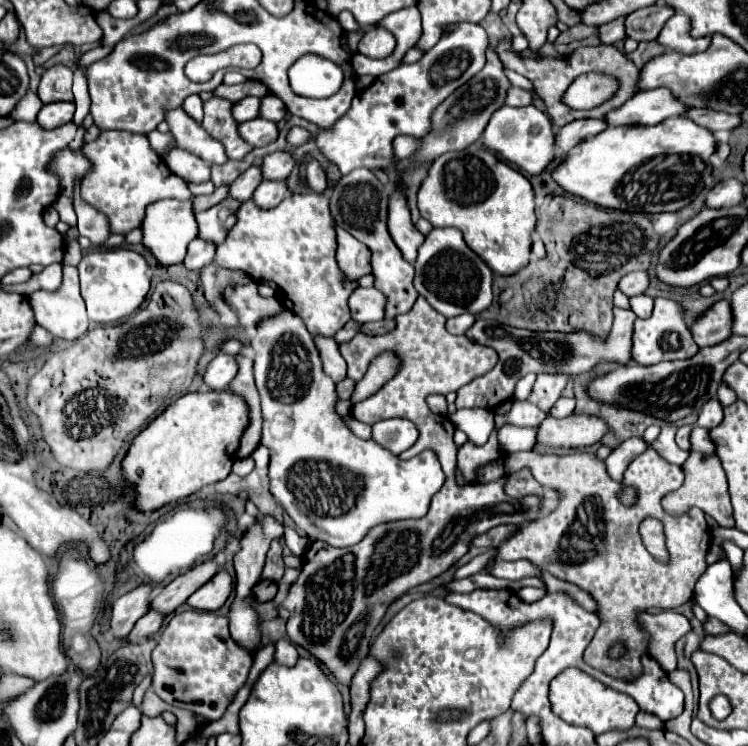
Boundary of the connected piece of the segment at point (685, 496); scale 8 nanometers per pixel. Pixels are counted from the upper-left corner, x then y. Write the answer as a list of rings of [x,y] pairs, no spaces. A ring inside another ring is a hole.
[[[690,453],[688,461],[682,465],[686,481],[678,491],[672,491],[668,495],[664,495],[662,499],[662,507],[668,513],[680,515],[680,511],[688,511],[690,507],[700,507],[706,515],[710,515],[712,519],[716,519],[718,525],[724,527],[732,527],[732,505],[730,505],[730,497],[728,497],[728,483],[724,481],[724,469],[720,467],[720,459],[718,457],[696,457],[694,453]],[[728,511],[728,513],[726,513]]]

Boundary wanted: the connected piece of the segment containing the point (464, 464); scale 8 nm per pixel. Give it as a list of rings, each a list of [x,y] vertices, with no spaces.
[[[494,427],[486,445],[474,445],[472,441],[466,441],[458,449],[458,469],[464,477],[464,481],[468,485],[472,485],[478,479],[478,469],[480,467],[504,459],[504,455],[506,453],[502,451],[502,447],[498,443],[498,427]]]

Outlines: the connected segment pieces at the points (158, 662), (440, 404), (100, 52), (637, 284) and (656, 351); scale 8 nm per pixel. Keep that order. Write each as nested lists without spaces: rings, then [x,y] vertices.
[[[190,609],[172,615],[152,651],[152,665],[150,689],[162,701],[216,721],[224,715],[234,693],[244,685],[252,667],[252,653],[230,637],[228,617]]]
[[[428,395],[426,403],[428,403],[432,413],[438,413],[438,415],[446,413],[446,399],[444,399],[444,395]]]
[[[100,45],[92,50],[85,52],[84,54],[82,54],[80,56],[80,58],[78,60],[79,66],[77,66],[77,67],[80,67],[81,64],[84,63],[85,60],[87,60],[87,66],[88,66],[95,61],[103,59],[110,53],[110,51],[112,51],[113,48],[114,48],[114,46]]]
[[[636,271],[636,273],[628,273],[620,279],[618,289],[626,295],[626,297],[634,297],[634,295],[642,295],[648,289],[648,275],[646,271]]]
[[[664,297],[654,299],[654,313],[650,319],[636,319],[632,339],[634,339],[632,355],[634,355],[634,361],[640,365],[654,365],[654,363],[672,361],[672,359],[690,359],[698,351],[698,345],[694,343],[690,329],[682,319],[680,305]]]

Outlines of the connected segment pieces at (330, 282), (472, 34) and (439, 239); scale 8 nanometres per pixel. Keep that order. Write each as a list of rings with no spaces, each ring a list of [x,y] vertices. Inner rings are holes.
[[[294,193],[288,195],[274,209],[258,209],[254,201],[244,201],[236,211],[236,225],[230,229],[226,241],[216,249],[216,261],[220,267],[242,269],[250,273],[256,283],[266,283],[276,289],[278,301],[292,313],[296,313],[310,333],[332,337],[350,319],[348,297],[356,283],[344,281],[336,265],[336,233],[334,221],[328,209],[328,197],[316,193]]]
[[[476,23],[452,25],[444,31],[444,37],[428,49],[420,61],[412,65],[400,65],[372,83],[372,87],[356,93],[348,113],[338,119],[330,129],[318,129],[316,137],[304,127],[292,127],[286,141],[294,147],[308,141],[316,141],[316,147],[338,165],[342,175],[352,169],[386,169],[394,159],[392,139],[396,135],[422,137],[428,133],[428,121],[432,109],[444,101],[454,89],[464,85],[486,65],[486,49],[490,47],[486,31]]]
[[[454,227],[432,229],[424,243],[418,247],[418,257],[414,263],[414,287],[416,291],[444,317],[456,317],[460,313],[480,313],[492,303],[492,271],[472,249],[466,247],[462,233]]]

